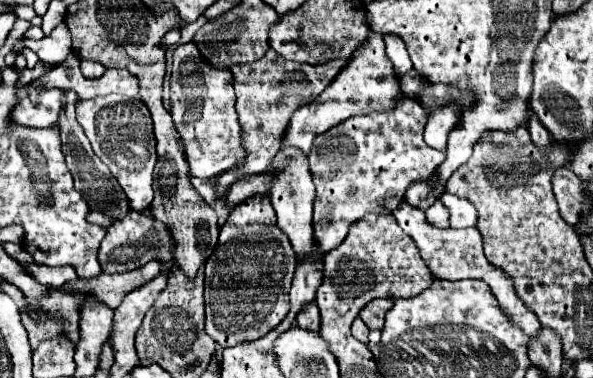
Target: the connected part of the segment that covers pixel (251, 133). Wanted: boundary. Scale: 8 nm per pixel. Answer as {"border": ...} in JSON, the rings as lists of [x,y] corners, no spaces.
{"border":[[[349,59],[327,61],[319,67],[301,65],[295,61],[255,61],[251,65],[233,65],[231,73],[233,87],[237,93],[237,113],[243,125],[243,133],[247,133],[247,159],[239,169],[223,173],[223,177],[211,179],[215,185],[219,185],[219,191],[239,177],[263,173],[267,169],[267,161],[271,161],[271,157],[275,157],[275,153],[281,149],[281,141],[293,113],[299,107],[305,107],[315,101],[315,97],[323,93],[323,89],[339,75],[339,71],[347,63]]]}

